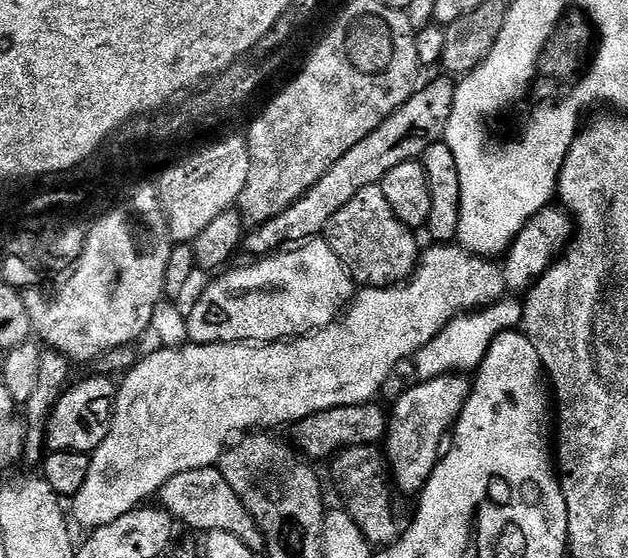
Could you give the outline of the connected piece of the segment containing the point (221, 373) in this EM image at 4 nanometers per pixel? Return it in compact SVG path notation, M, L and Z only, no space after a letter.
M550 206L544 208L539 214L535 214L535 218L531 218L524 230L513 239L513 244L504 257L504 260L506 260L505 265L501 268L501 276L493 269L494 261L492 259L474 256L459 246L429 246L433 248L427 249L426 252L424 249L420 253L417 269L406 283L394 284L391 288L362 287L354 295L353 299L349 301L345 311L341 313L338 319L334 320L332 324L327 325L326 328L321 328L310 335L291 340L282 340L275 344L250 344L248 342L243 344L194 344L189 342L180 348L161 346L158 347L158 352L153 352L150 356L142 355L138 359L137 365L131 371L124 373L122 380L125 381L120 381L117 390L117 405L113 408L113 421L109 427L107 438L103 438L101 445L91 454L89 469L87 470L87 482L83 482L83 490L79 490L79 494L72 497L72 519L76 523L78 520L85 527L85 530L92 530L99 526L107 526L107 522L115 522L115 518L123 518L123 514L142 507L148 501L145 500L148 496L156 497L160 493L162 486L167 482L171 482L171 478L175 478L175 474L187 474L187 470L214 467L220 461L221 455L225 453L225 449L230 443L229 435L232 432L237 432L236 434L249 434L254 430L277 430L273 428L279 427L280 424L292 426L299 420L305 420L311 414L330 412L339 406L355 406L356 404L367 404L376 401L383 382L387 379L387 374L391 374L391 370L399 361L416 357L417 352L423 350L423 346L427 346L427 342L431 342L436 338L457 317L498 303L503 296L503 293L501 293L501 280L511 291L522 291L521 293L524 293L538 276L543 275L549 269L554 259L560 257L561 253L569 247L569 241L573 239L574 235L575 225L569 213L560 206Z

